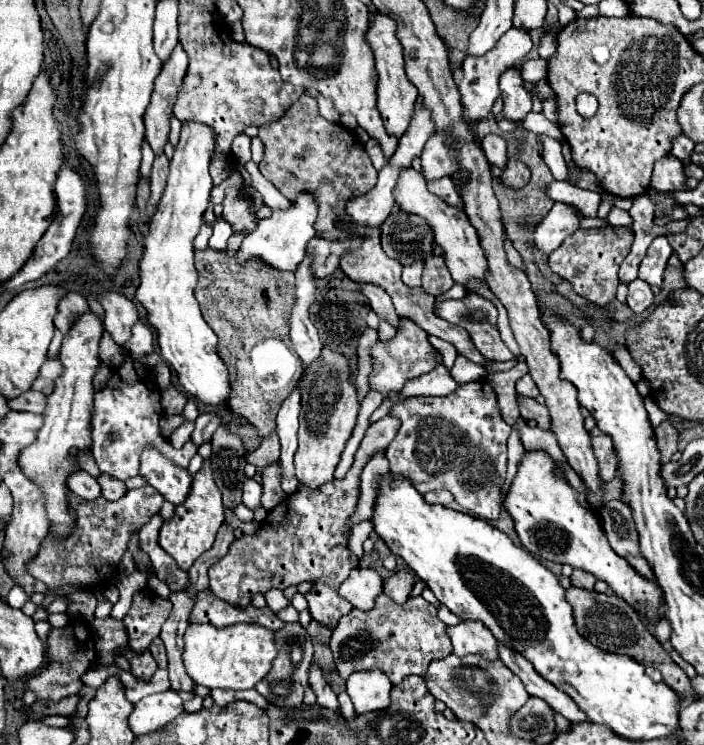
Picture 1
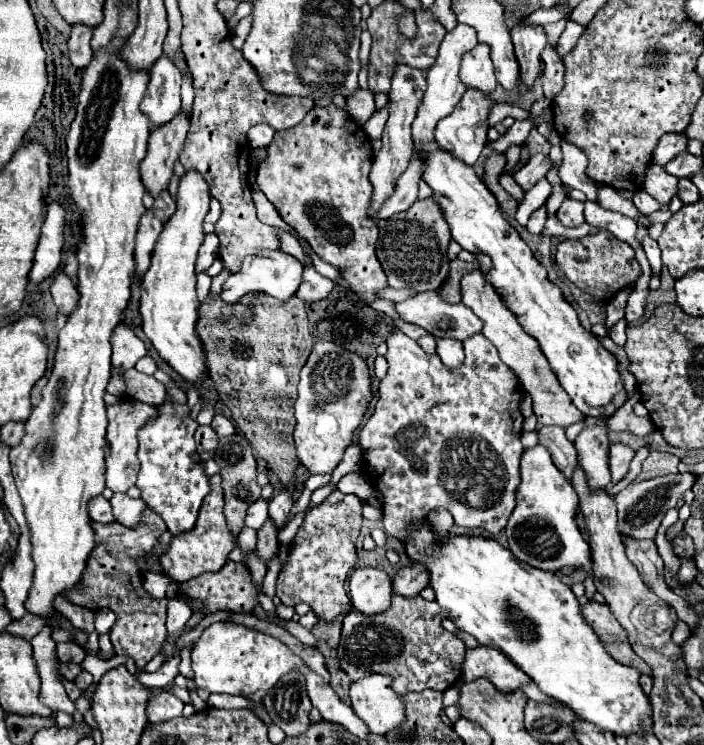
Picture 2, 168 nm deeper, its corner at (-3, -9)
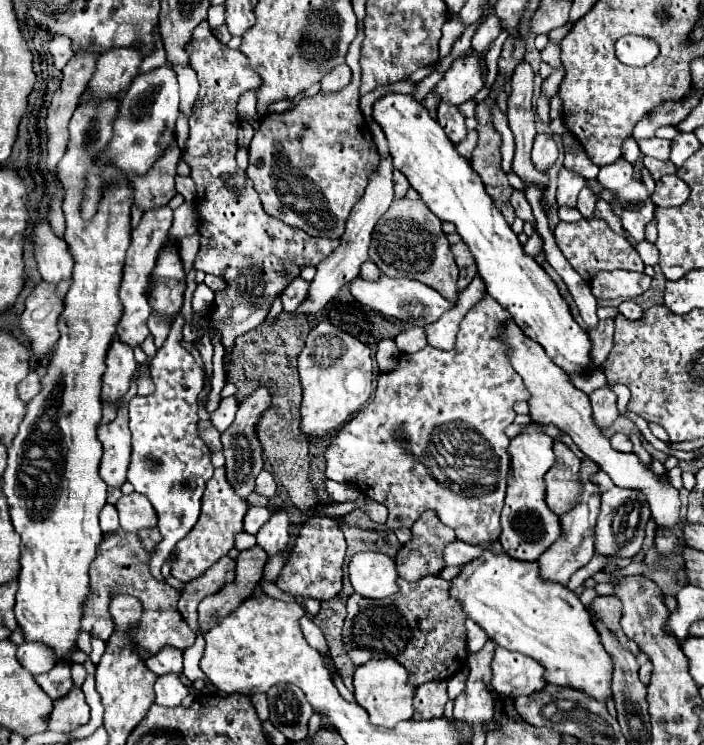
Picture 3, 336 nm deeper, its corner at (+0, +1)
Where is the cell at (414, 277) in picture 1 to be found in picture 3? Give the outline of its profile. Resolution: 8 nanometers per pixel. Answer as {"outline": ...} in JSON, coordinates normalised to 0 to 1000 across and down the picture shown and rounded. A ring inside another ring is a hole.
{"outline":[[[518,352],[516,357],[513,357],[513,373],[516,376],[524,376],[524,379],[536,379],[538,373],[541,373],[541,365],[538,365],[538,360],[530,354],[530,352]]]}

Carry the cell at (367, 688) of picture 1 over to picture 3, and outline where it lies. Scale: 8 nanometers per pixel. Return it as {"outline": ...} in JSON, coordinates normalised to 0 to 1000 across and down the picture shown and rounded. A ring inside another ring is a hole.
{"outline":[[[547,883],[547,886],[527,886],[516,891],[513,897],[507,897],[501,907],[501,921],[504,921],[501,932],[507,945],[521,953],[530,972],[558,977],[570,966],[584,966],[589,921],[578,918],[578,899],[572,899],[572,894],[564,891],[564,886]]]}

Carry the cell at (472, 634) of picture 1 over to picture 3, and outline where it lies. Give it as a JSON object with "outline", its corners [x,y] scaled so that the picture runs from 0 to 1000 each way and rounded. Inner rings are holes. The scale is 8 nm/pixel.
{"outline":[[[706,867],[700,875],[697,899],[700,923],[712,932],[723,932],[726,937],[774,923],[771,899],[763,894],[763,889],[746,883],[743,878],[729,878],[712,867]]]}

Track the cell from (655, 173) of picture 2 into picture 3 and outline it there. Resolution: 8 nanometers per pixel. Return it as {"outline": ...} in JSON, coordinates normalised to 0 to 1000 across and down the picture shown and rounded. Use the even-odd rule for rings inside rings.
{"outline":[[[922,209],[913,215],[913,220],[916,220],[916,226],[922,228],[922,234],[928,236],[930,244],[936,244],[947,234],[959,234],[962,231],[962,226],[956,223],[956,217],[939,217],[939,215],[922,212]]]}

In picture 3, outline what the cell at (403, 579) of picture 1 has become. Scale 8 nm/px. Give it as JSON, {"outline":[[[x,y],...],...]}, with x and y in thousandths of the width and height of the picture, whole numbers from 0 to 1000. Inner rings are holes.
{"outline":[[[604,685],[598,690],[598,695],[587,703],[584,714],[587,714],[587,722],[578,730],[572,730],[572,736],[561,746],[561,760],[564,760],[567,773],[572,779],[595,779],[607,770],[621,770],[629,762],[629,736],[632,736],[632,730],[646,725],[643,711],[638,711],[638,706],[632,706],[615,685]]]}

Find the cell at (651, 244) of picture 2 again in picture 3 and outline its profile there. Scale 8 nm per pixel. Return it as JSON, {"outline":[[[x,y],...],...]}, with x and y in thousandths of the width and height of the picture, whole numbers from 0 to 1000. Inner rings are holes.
{"outline":[[[882,212],[871,223],[857,223],[848,242],[857,252],[876,258],[876,268],[868,277],[882,290],[888,309],[905,325],[916,322],[916,303],[928,295],[930,274],[919,263],[916,250],[899,239],[899,223]]]}

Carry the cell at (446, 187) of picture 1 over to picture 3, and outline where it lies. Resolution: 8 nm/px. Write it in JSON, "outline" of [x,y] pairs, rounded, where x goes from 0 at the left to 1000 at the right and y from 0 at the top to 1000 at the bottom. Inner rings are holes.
{"outline":[[[570,266],[553,277],[530,309],[524,349],[533,352],[553,373],[595,376],[624,389],[632,400],[643,400],[643,405],[649,403],[649,354],[643,349],[641,330],[626,306],[626,295],[598,268]]]}

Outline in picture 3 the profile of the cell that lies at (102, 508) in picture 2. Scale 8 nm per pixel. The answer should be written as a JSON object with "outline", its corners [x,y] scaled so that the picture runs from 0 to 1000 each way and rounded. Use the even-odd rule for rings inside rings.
{"outline":[[[149,677],[141,687],[141,701],[143,701],[143,711],[146,714],[161,714],[169,709],[169,695],[166,695],[166,685],[161,677]]]}

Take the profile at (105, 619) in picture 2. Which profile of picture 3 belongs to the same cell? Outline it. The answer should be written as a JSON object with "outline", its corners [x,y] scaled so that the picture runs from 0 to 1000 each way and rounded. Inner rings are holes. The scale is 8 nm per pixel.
{"outline":[[[129,854],[129,878],[126,878],[126,883],[132,886],[132,891],[138,891],[141,889],[141,883],[143,883],[143,878],[146,878],[146,872],[149,872],[149,862],[141,856],[141,854]]]}

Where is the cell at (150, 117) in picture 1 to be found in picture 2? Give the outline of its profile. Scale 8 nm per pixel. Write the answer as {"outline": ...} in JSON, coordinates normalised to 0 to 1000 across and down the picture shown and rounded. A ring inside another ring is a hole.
{"outline":[[[259,150],[247,161],[216,177],[207,212],[199,220],[199,242],[219,266],[239,252],[239,244],[247,234],[247,217],[259,204],[264,180],[267,158]]]}

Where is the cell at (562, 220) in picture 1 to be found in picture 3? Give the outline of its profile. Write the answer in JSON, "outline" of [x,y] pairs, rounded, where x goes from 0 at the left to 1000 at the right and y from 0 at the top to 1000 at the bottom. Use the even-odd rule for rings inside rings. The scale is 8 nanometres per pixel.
{"outline":[[[797,226],[794,228],[794,250],[791,250],[791,274],[817,279],[820,277],[820,260],[831,252],[831,242],[825,234]]]}

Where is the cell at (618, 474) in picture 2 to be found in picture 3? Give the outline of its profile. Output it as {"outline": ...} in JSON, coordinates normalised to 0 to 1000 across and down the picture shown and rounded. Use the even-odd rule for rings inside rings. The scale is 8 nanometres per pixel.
{"outline":[[[871,583],[868,585],[868,599],[879,607],[896,607],[896,601],[899,601],[893,585],[888,585],[888,583]]]}

